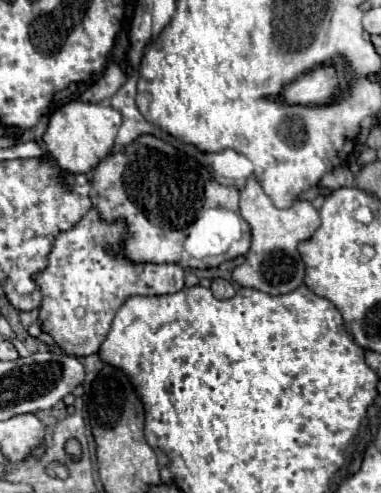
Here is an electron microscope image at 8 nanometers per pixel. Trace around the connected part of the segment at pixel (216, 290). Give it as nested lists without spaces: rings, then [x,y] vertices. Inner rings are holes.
[[[215,278],[211,282],[211,292],[215,298],[223,300],[223,298],[233,298],[235,296],[235,288],[229,280],[223,280],[223,278]]]

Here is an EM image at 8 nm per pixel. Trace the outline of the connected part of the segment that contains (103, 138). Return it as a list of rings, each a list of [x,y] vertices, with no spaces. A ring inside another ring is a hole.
[[[71,100],[51,114],[47,130],[43,134],[43,142],[47,152],[57,160],[63,172],[87,174],[111,152],[119,126],[121,126],[121,114],[111,106]]]

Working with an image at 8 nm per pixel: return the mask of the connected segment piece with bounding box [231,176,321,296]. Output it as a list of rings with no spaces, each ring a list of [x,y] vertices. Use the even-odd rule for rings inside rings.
[[[251,176],[247,180],[247,186],[241,190],[239,212],[243,220],[251,226],[253,240],[251,240],[251,248],[247,252],[245,264],[237,266],[231,274],[233,282],[245,288],[271,294],[271,296],[287,294],[299,288],[303,284],[303,260],[297,252],[297,244],[303,240],[309,240],[321,224],[313,204],[305,200],[297,200],[291,208],[281,210],[269,200],[261,184]]]

